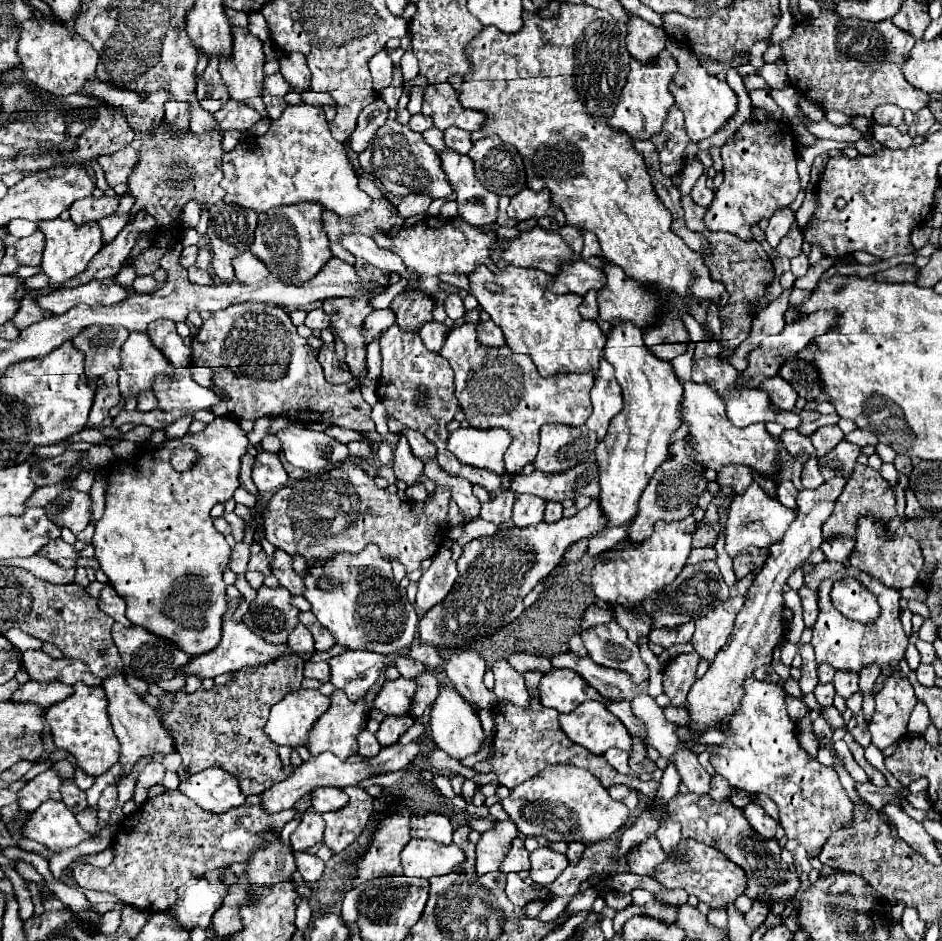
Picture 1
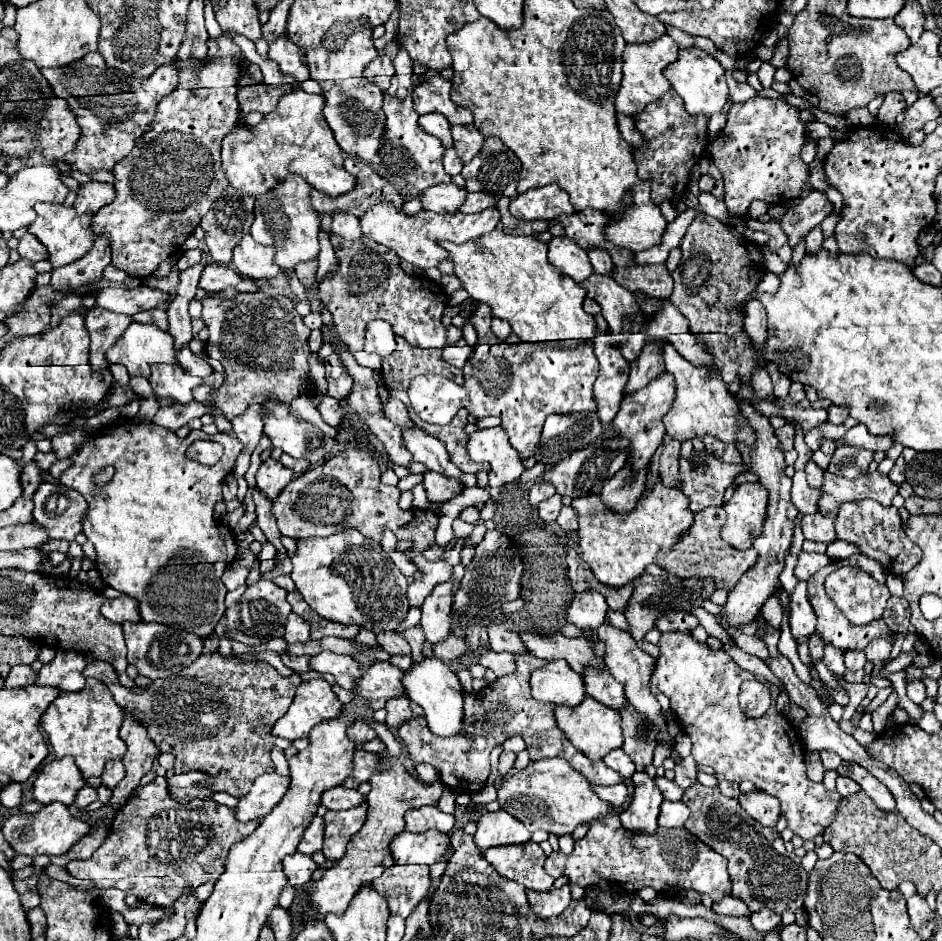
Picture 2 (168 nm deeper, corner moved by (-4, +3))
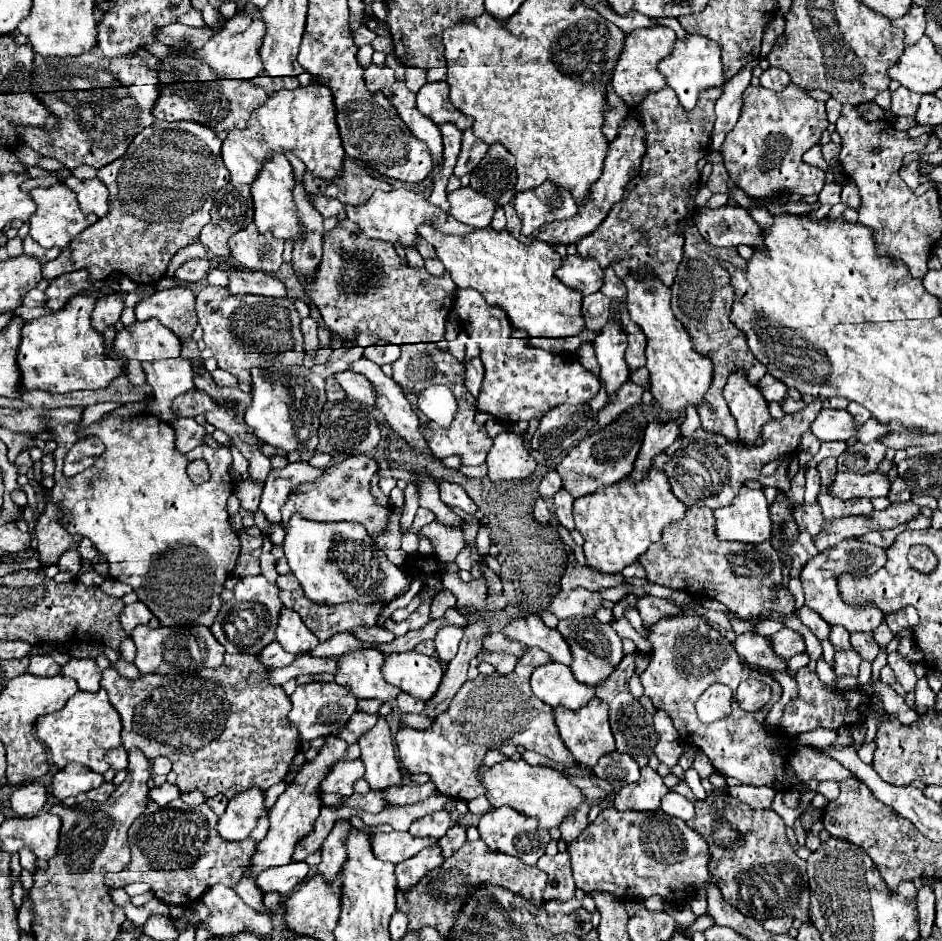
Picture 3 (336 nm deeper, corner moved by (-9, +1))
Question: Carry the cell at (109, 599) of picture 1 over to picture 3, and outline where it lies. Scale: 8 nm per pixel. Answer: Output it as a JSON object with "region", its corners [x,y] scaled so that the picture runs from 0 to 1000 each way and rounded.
{"region":[[[141,640],[141,642],[133,644],[126,659],[128,659],[128,665],[131,665],[133,672],[141,672],[141,667],[148,665],[148,663],[156,663],[156,665],[162,665],[162,667],[167,667],[171,663],[152,640]]]}

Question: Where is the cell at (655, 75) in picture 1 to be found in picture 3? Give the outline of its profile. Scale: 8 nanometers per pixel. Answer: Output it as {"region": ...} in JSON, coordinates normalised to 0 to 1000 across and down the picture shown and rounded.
{"region":[[[706,28],[678,30],[678,32],[672,32],[672,34],[668,34],[663,38],[663,53],[659,55],[659,62],[655,64],[649,89],[651,89],[653,98],[663,106],[663,111],[668,115],[680,111],[680,106],[687,100],[697,98],[708,89],[704,79],[697,74],[697,66],[704,64],[714,53],[717,40],[719,40],[719,36],[712,30],[706,30]]]}

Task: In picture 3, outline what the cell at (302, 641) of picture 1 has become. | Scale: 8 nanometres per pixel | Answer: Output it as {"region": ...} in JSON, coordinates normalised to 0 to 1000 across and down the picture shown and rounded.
{"region":[[[298,646],[298,659],[292,670],[292,680],[300,691],[313,697],[328,695],[339,684],[339,680],[328,674],[328,667],[320,661],[317,652],[309,646]]]}

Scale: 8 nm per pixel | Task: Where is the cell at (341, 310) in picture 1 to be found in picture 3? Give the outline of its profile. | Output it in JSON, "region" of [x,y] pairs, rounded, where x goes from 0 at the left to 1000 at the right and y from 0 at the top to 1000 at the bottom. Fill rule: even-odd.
{"region":[[[360,236],[343,251],[343,274],[332,300],[320,300],[347,349],[366,361],[377,361],[377,366],[385,370],[402,361],[421,367],[468,361],[475,334],[485,312],[477,289],[458,293],[451,285],[438,285],[426,276],[417,261],[409,261],[413,257],[400,255],[385,268],[390,272],[377,274],[377,253],[390,251],[375,236]],[[394,268],[398,268],[400,274],[394,274]]]}

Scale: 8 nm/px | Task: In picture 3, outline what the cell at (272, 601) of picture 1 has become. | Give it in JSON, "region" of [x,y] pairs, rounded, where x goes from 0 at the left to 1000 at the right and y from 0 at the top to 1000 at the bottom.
{"region":[[[277,610],[258,612],[247,625],[247,638],[235,644],[224,672],[239,687],[243,695],[275,695],[286,682],[292,680],[292,667],[296,661],[296,648],[300,640],[294,633],[294,623],[286,621]]]}

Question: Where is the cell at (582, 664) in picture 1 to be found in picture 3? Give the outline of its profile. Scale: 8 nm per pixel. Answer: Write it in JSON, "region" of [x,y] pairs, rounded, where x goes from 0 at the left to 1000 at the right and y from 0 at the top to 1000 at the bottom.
{"region":[[[568,652],[542,659],[532,672],[559,687],[570,687],[570,689],[579,691],[581,695],[585,695],[587,704],[596,704],[602,708],[606,706],[606,691],[604,691],[602,682],[598,680],[598,676],[591,670],[581,667],[576,663],[576,659]]]}

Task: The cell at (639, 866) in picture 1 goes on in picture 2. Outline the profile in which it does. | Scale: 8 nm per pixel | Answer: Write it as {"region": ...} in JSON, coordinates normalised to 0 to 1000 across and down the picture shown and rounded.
{"region":[[[675,820],[673,829],[673,846],[669,857],[658,865],[658,874],[673,888],[692,886],[699,882],[699,865],[703,854],[703,842],[696,837],[694,829],[686,820]]]}

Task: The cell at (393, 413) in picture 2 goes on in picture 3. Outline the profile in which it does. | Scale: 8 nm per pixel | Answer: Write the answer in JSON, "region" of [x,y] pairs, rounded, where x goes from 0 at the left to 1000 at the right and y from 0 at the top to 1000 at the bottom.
{"region":[[[373,393],[366,395],[358,395],[356,404],[360,406],[360,410],[366,414],[366,419],[375,425],[381,425],[383,429],[390,431],[398,431],[398,419],[396,419],[396,410],[392,408],[392,404],[383,397],[377,397]]]}

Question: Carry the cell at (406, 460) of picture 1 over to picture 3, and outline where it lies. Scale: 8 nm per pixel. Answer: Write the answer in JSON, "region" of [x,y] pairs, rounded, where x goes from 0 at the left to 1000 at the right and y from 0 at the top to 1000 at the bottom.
{"region":[[[466,512],[466,521],[468,521],[468,531],[475,538],[487,538],[492,544],[496,546],[504,546],[506,538],[504,533],[496,527],[496,523],[487,516],[487,514],[479,514],[479,512]]]}

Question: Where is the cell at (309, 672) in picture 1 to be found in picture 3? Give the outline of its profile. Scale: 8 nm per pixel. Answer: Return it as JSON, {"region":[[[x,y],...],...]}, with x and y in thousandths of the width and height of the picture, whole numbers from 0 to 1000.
{"region":[[[288,682],[286,687],[281,687],[281,691],[277,691],[277,693],[273,695],[273,699],[275,699],[275,704],[277,704],[279,708],[298,710],[298,708],[309,706],[313,697],[307,695],[307,693],[303,693],[294,682]]]}

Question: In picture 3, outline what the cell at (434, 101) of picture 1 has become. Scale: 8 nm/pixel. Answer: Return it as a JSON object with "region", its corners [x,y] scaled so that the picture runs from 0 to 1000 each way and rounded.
{"region":[[[455,87],[443,98],[443,111],[449,121],[453,121],[464,134],[479,130],[487,138],[496,138],[502,132],[502,125],[489,121],[477,108],[477,91],[475,87]]]}

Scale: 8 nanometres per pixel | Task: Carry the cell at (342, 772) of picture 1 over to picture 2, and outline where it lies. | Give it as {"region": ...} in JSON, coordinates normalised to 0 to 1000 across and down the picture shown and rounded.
{"region":[[[293,820],[274,825],[268,840],[259,848],[255,848],[255,854],[251,857],[251,869],[255,874],[280,869],[299,850],[306,837],[308,825],[299,825]]]}

